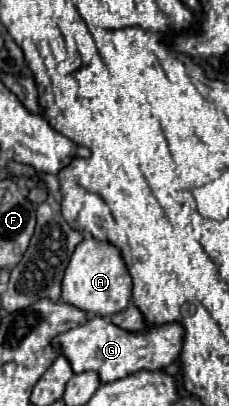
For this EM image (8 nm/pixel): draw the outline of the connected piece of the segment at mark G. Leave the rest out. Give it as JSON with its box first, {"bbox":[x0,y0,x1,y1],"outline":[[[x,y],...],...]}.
{"bbox":[51,317,183,383],"outline":[[[89,317],[87,323],[77,325],[61,335],[57,335],[51,345],[59,349],[59,355],[63,355],[73,373],[85,373],[95,371],[101,379],[101,383],[123,379],[137,371],[161,371],[163,367],[171,365],[181,351],[183,341],[183,327],[179,323],[167,323],[161,327],[153,327],[147,333],[129,333],[119,327],[115,327],[111,321],[103,317]]]}

